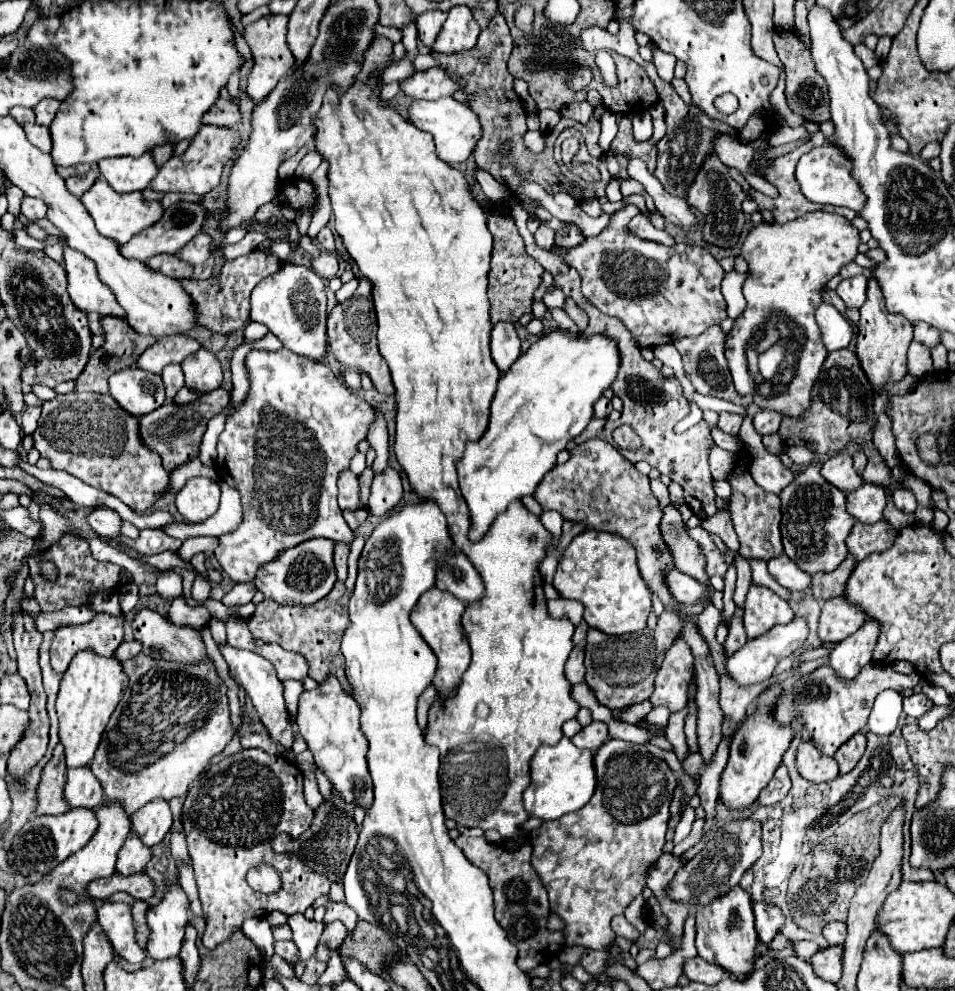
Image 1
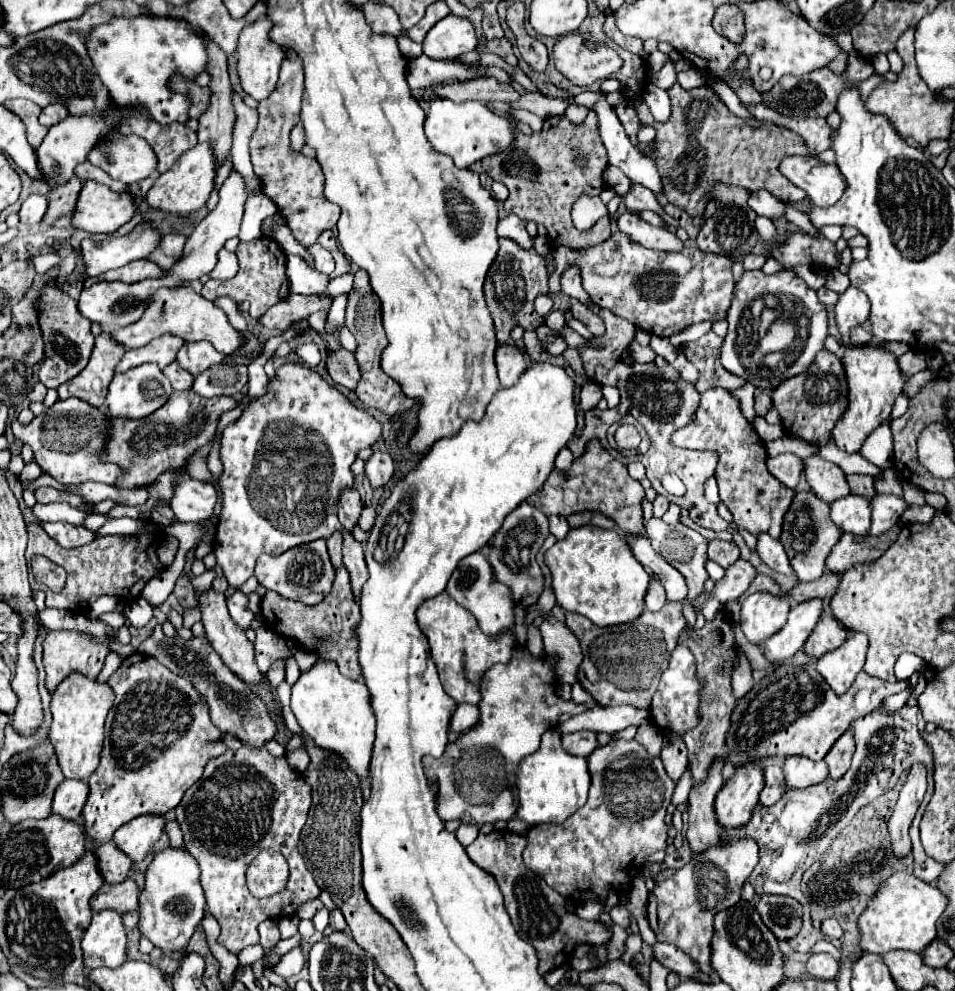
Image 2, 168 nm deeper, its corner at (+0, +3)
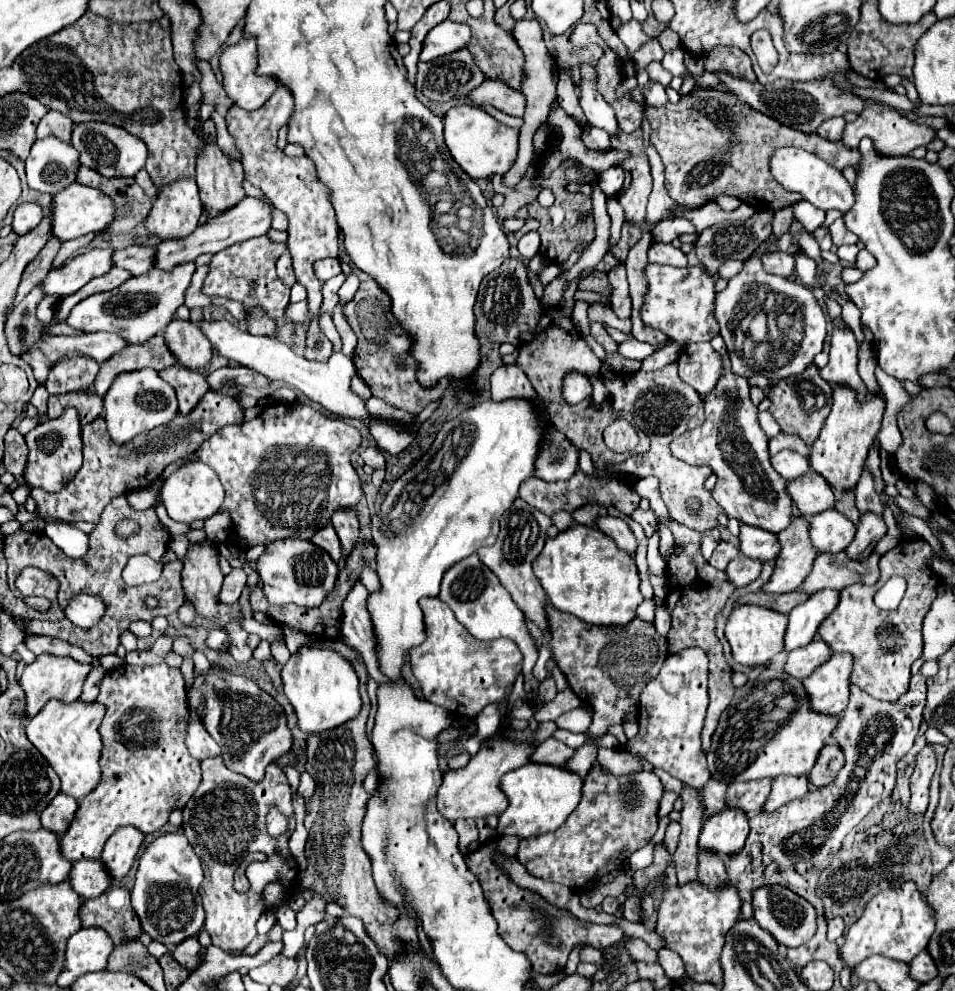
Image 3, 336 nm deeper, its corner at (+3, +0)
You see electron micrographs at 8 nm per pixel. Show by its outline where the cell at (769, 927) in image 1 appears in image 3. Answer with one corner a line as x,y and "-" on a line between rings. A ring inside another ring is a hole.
759,888
753,892
753,918
761,928
773,934
773,938
781,946
801,946
805,944
817,930
815,924
815,908
807,904
801,896
795,896
793,892
785,888

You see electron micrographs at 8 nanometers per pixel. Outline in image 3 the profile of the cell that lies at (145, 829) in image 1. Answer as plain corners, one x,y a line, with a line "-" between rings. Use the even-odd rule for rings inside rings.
135,826
117,828
111,840
107,840
101,860
115,880
121,880
131,870
143,840
145,840
145,834

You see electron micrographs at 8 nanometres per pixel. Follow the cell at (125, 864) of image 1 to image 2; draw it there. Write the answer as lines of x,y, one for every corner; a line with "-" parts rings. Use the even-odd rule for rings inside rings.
112,841
98,847
94,855
98,859
98,869
102,871
104,883
122,883
128,877
132,861

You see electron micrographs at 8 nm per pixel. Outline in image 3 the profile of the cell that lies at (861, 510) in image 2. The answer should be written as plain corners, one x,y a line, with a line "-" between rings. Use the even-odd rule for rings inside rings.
835,508
811,518
811,540
819,552
841,552
855,538
855,524

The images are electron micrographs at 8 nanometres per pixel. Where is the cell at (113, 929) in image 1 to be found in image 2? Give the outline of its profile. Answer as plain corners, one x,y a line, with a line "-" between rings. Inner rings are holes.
114,911
94,913
90,927
82,937
84,969
118,967
126,961
126,931
122,915

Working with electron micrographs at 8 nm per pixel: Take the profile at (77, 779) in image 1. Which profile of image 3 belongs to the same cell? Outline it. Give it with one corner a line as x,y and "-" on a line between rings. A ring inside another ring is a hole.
59,792
53,798
53,802
41,812
43,828
47,828
51,832
57,832
57,834
67,832
69,822
73,820
75,808
77,808
77,800
67,796
67,794
63,794
63,792

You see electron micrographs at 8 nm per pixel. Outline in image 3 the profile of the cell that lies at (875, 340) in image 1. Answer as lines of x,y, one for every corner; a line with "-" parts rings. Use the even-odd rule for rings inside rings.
831,384
831,388
833,388
833,408
829,418
825,420
825,426
821,428
819,438
811,446
809,464
815,472
823,474
823,478
831,482
835,490
847,490
847,488
855,488
863,472
869,446
877,438
887,404
881,390
867,392
865,400
859,400
855,394
855,388
849,388
845,384
835,384
835,386

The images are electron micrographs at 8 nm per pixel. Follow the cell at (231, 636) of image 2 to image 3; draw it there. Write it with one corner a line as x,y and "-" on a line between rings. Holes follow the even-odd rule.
209,540
203,544
191,544
187,556
183,558
183,566
185,598
195,606
201,618
217,622
223,574
217,564
215,546

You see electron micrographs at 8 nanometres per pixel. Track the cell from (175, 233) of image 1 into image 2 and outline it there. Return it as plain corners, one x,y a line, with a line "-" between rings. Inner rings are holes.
138,225
126,235
106,237
102,241
84,239
82,241
82,265
84,271
76,279
98,277
110,269
118,269
130,261
144,259
158,247
160,233
152,227

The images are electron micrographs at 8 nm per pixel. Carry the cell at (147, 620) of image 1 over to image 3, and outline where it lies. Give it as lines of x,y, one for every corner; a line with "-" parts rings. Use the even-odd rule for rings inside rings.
211,666
207,674
193,672
193,684
187,690
189,706
203,720
211,738
221,746
225,766
245,774
251,780
261,780
269,762
291,750
293,736
287,728
283,708
253,680
231,674
221,666

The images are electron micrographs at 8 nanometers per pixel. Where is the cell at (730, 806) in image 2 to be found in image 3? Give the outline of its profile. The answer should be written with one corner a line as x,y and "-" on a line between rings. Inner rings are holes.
725,808
719,814
711,814
703,822
699,834
699,846
715,850
717,854
735,854
743,848
749,834
749,820
741,808

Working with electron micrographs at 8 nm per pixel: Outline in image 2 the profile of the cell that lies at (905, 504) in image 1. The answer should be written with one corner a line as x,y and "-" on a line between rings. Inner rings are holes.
874,495
870,501
872,509
872,525
868,535
882,535
886,533
906,509
906,501
896,495

